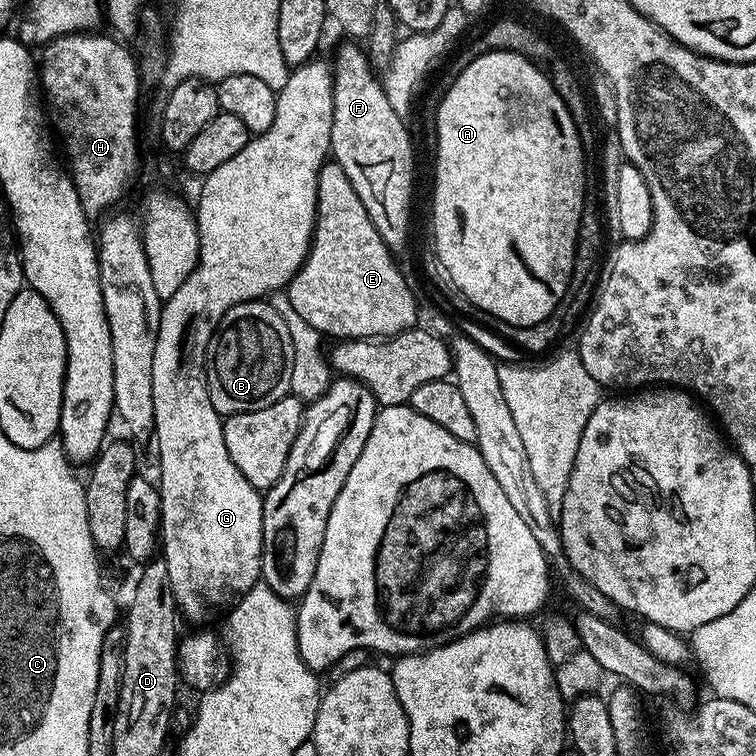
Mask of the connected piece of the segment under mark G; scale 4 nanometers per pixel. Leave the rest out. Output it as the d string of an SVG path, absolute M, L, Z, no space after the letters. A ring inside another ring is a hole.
M313 58L307 64L293 67L288 73L286 86L282 86L276 93L276 109L274 110L274 122L270 122L270 130L253 135L248 144L230 162L222 162L218 170L203 177L200 188L200 205L195 205L194 215L198 234L200 235L200 261L196 263L195 270L174 290L169 300L163 301L160 309L160 329L158 330L158 342L154 346L154 445L160 451L160 540L162 541L162 559L166 562L166 570L170 574L170 586L174 590L176 607L179 615L184 616L192 623L192 626L204 626L207 620L212 620L220 611L231 609L237 600L242 599L251 588L261 579L260 574L260 549L264 547L264 501L261 489L250 486L242 470L230 462L230 453L226 451L226 438L224 437L224 422L220 413L214 410L214 406L208 397L208 378L206 375L206 357L208 343L212 337L212 329L217 322L234 306L244 304L248 300L258 300L267 297L267 292L276 292L283 289L290 281L292 275L304 265L308 257L308 250L312 247L312 230L316 227L316 195L318 194L318 178L320 167L325 164L330 156L330 126L334 118L334 86L332 85L332 69L329 61Z

